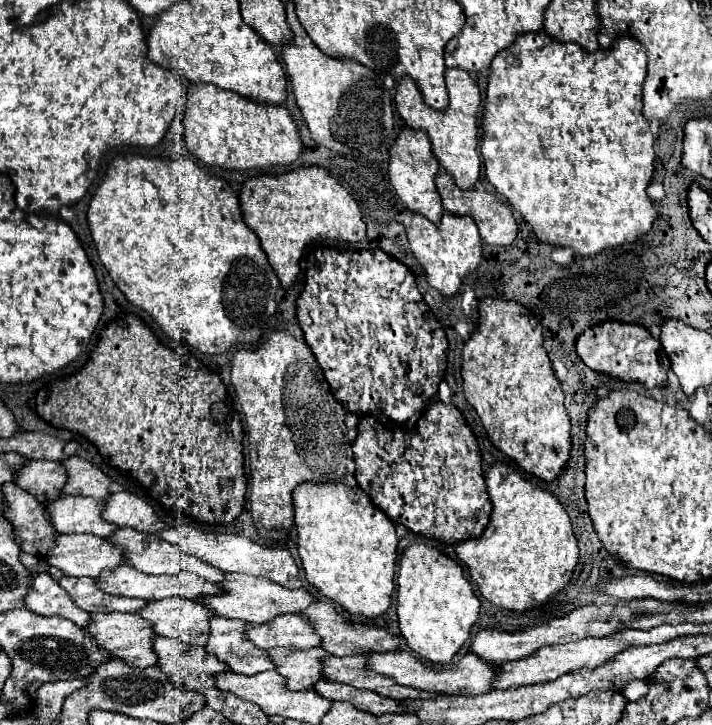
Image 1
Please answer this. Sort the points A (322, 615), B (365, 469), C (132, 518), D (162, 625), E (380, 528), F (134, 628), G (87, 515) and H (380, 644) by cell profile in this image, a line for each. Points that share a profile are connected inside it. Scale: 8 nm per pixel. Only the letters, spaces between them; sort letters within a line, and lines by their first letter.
A H
B
C
D
E
F
G

